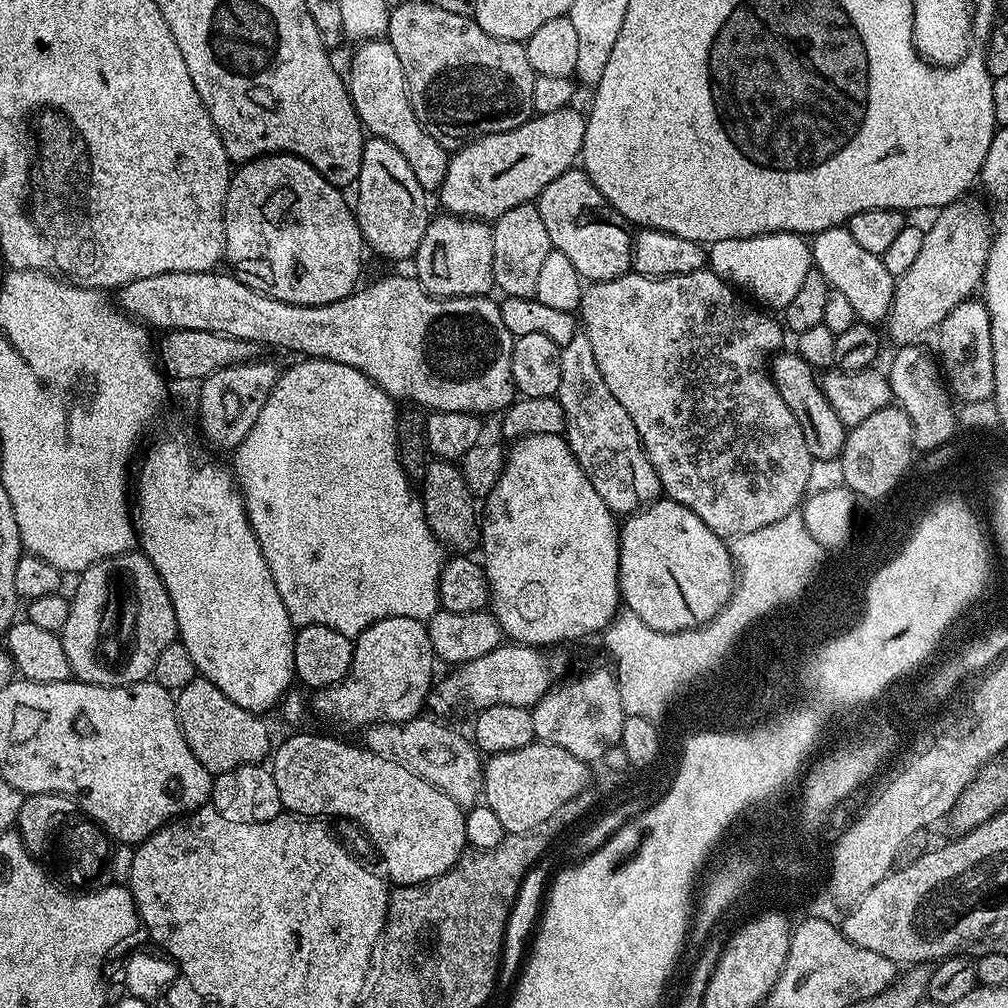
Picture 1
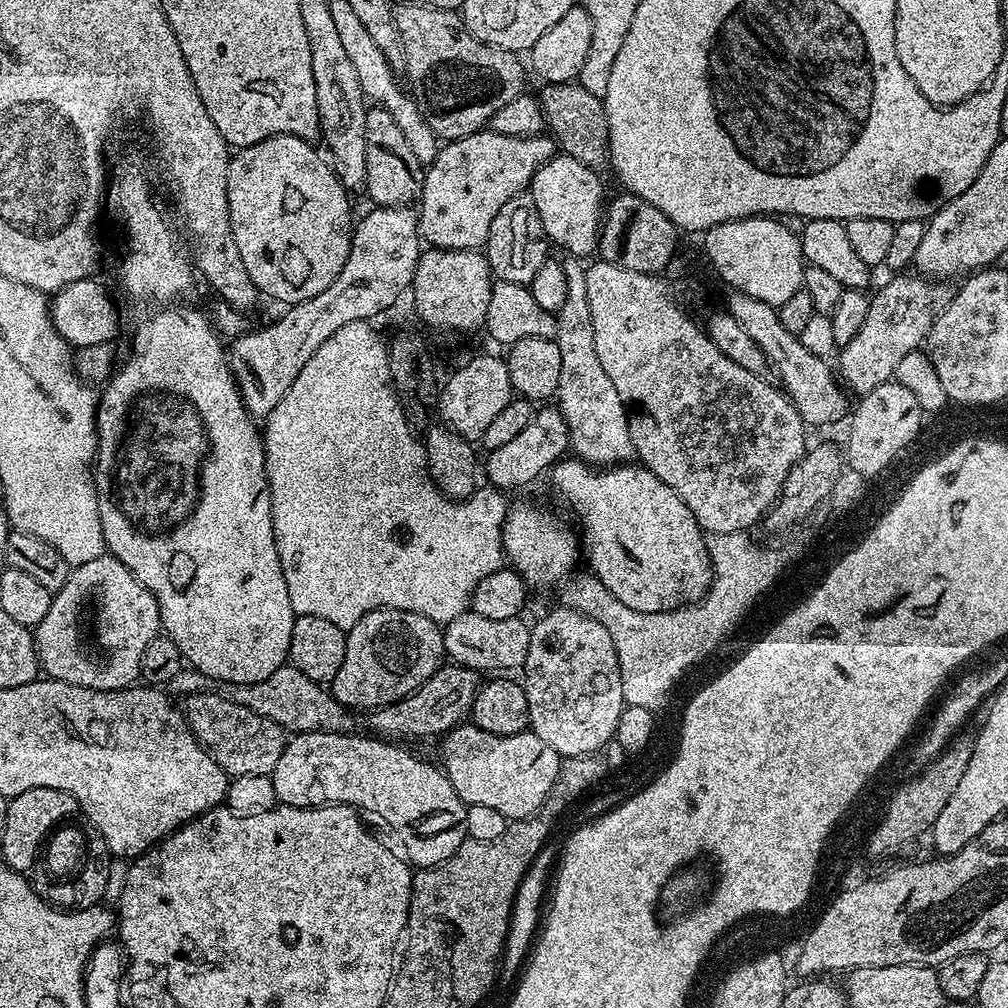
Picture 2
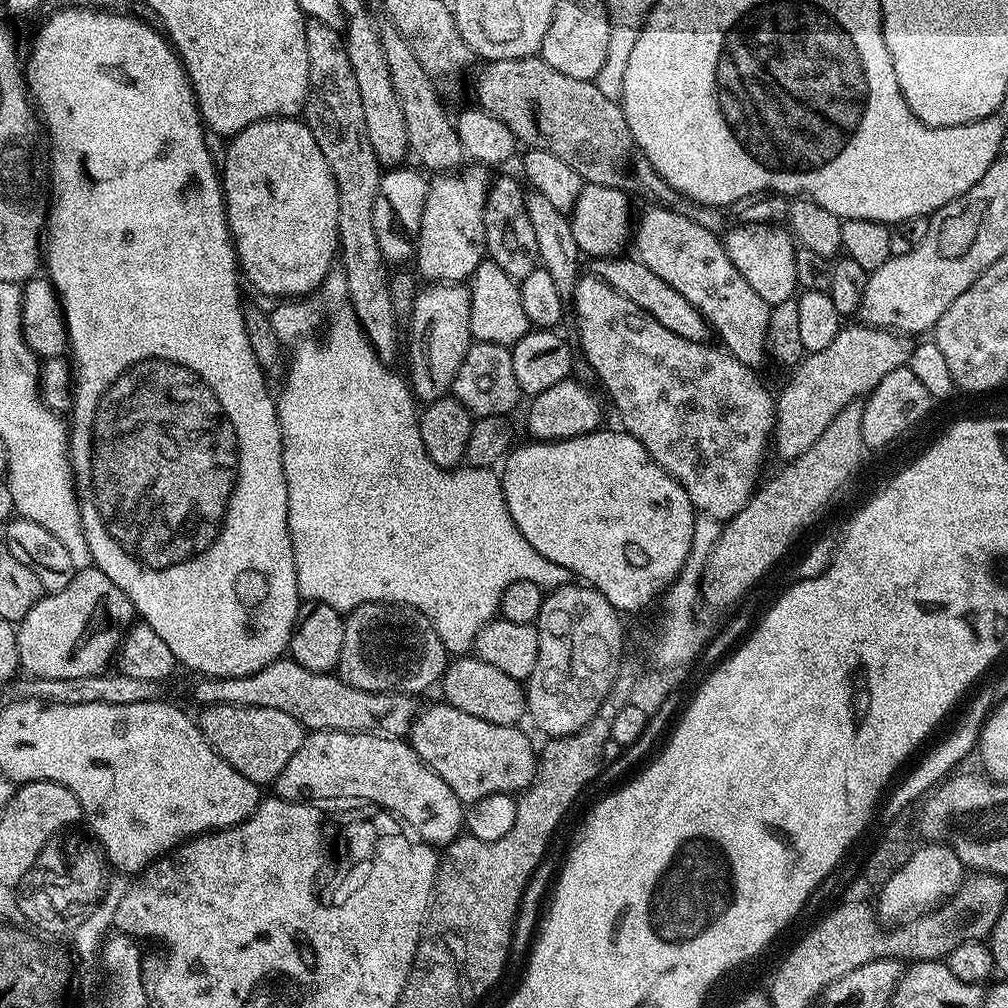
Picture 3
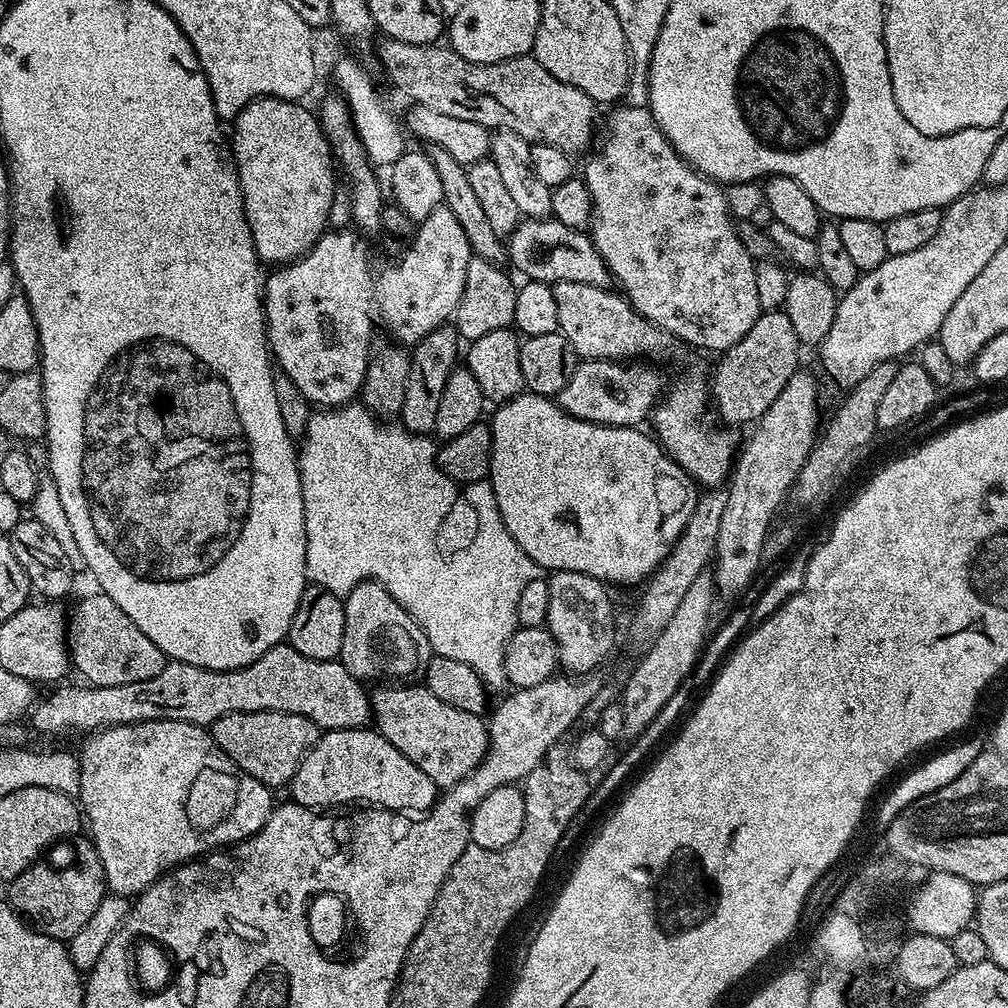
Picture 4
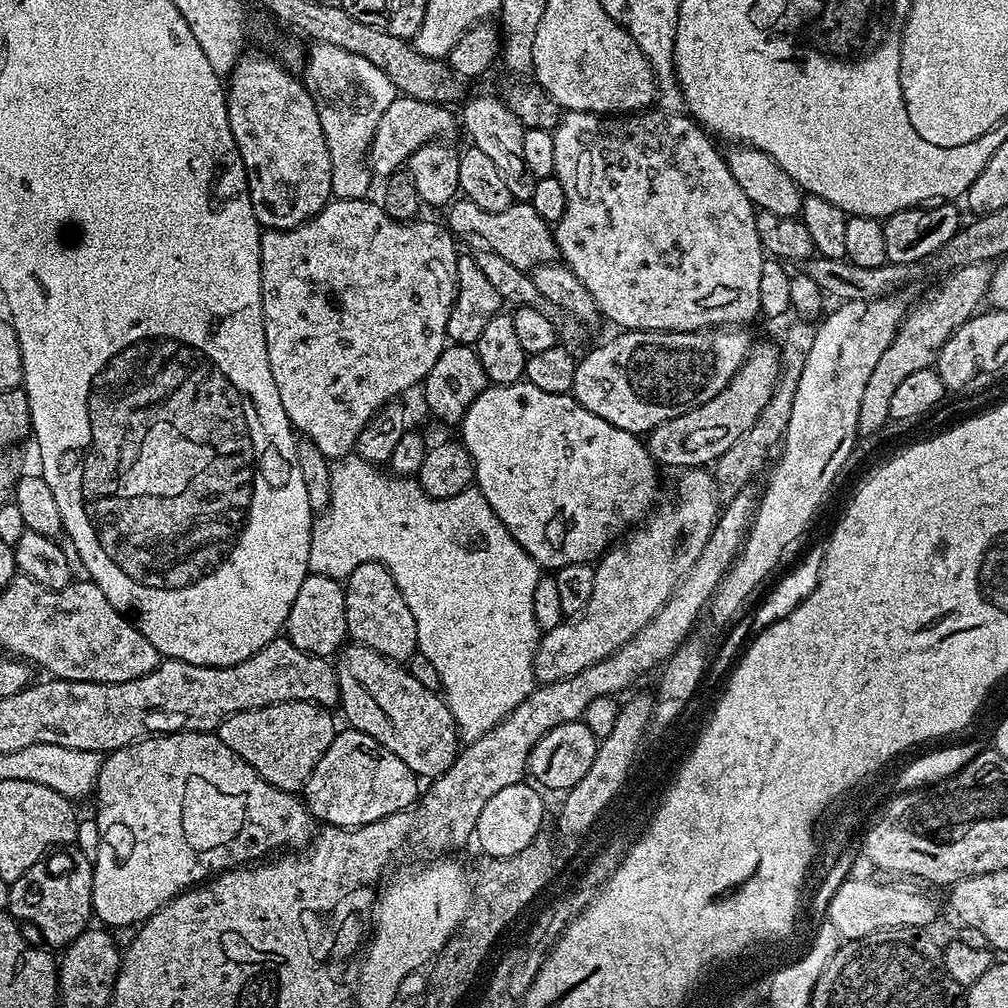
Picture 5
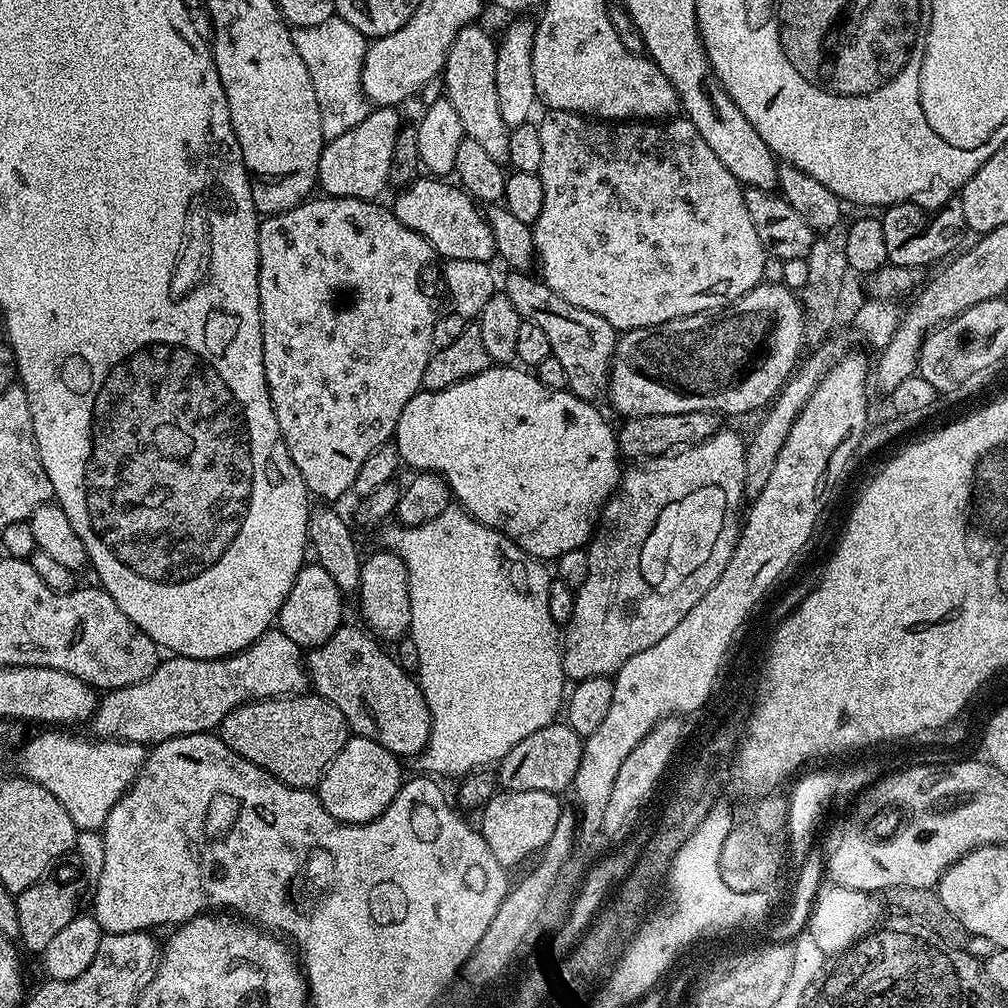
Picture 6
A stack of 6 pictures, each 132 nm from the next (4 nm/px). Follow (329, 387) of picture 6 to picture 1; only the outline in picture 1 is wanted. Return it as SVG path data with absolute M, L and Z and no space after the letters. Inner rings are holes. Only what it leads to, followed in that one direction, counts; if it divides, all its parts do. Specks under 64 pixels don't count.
M569 106L553 112L541 112L533 115L522 126L509 132L499 132L489 136L479 136L476 140L465 143L451 153L446 178L438 190L440 204L445 213L454 216L466 216L485 222L494 222L506 210L514 206L531 204L566 170L570 170L580 160L582 142L586 134L586 116L583 111L575 112Z

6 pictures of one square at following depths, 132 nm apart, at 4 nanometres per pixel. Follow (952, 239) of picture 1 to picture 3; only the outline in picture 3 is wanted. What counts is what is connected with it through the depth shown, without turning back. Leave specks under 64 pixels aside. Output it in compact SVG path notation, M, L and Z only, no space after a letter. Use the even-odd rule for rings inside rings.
M856 323L854 328L841 327L840 333L823 350L807 353L791 369L792 377L784 384L776 401L776 424L772 427L774 452L787 462L798 458L834 422L834 414L850 402L867 397L890 370L907 365L914 344L907 335L886 328L869 328Z

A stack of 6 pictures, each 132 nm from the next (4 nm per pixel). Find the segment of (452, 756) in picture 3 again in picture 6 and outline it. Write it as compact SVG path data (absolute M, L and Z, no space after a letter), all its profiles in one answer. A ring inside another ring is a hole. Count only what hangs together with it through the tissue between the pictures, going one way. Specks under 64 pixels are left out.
M345 623L330 639L307 653L310 688L342 710L355 735L386 746L398 758L415 758L428 746L430 710L419 683L380 647L381 641L363 627Z

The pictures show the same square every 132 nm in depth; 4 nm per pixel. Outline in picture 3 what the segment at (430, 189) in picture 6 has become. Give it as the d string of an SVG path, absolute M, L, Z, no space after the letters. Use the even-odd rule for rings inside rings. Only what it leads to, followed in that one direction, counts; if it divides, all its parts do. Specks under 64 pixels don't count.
M621 254L593 259L591 264L591 275L606 282L614 290L618 290L618 294L630 298L630 302L634 302L634 306L646 310L646 314L650 314L650 318L654 318L654 322L662 322L662 326L666 326L666 330L670 330L670 334L678 334L678 338L686 338L690 342L699 344L705 343L709 339L710 329L708 323L702 318L702 314L698 314L698 310L694 306L690 306L690 302L686 302L686 298L682 298L682 294L678 294L676 290L666 286L666 282L662 282L662 278L658 278L658 274L654 274L654 270L650 270L640 260L628 254Z

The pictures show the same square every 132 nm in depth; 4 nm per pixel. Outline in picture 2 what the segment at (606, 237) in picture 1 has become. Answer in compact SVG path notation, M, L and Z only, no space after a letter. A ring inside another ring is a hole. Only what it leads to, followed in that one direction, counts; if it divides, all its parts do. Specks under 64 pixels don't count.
M557 154L534 174L530 195L542 218L544 233L569 257L585 258L597 251L600 230L606 211L604 184L599 180L597 169L578 162L578 158Z

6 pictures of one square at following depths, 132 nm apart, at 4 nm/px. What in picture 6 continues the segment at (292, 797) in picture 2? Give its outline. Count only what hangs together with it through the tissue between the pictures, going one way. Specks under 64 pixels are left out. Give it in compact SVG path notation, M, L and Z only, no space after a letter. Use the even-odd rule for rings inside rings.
M349 735L346 746L338 750L334 762L324 771L318 795L324 809L344 824L365 824L388 809L402 783L401 761L386 746L365 736Z

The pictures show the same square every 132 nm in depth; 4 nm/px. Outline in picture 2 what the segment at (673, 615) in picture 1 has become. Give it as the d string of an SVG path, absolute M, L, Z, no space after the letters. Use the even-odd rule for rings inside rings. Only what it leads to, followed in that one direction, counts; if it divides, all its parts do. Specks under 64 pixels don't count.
M579 458L556 461L550 469L551 476L553 486L572 503L584 523L582 552L586 560L588 556L591 575L598 577L618 602L639 612L669 612L685 604L695 604L707 594L714 569L704 545L705 533L694 514L690 514L686 502L666 482L632 462L599 468Z

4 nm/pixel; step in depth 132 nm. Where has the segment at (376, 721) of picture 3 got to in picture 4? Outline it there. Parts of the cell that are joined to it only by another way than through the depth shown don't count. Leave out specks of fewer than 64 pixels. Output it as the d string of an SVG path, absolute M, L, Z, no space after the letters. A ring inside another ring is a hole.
M281 642L275 644L270 650L266 650L266 654L262 654L262 658L258 658L253 664L250 666L246 666L245 668L239 668L238 670L230 670L229 672L219 672L218 670L206 670L202 666L190 666L186 662L178 662L177 660L173 660L171 662L165 663L164 669L162 670L162 674L158 674L155 678L146 678L146 682L130 682L130 686L110 686L109 688L93 688L91 686L83 686L84 688L60 688L57 687L55 690L57 692L52 692L48 697L41 699L39 703L33 707L30 713L30 721L32 720L32 724L37 728L40 732L84 732L83 734L91 734L102 728L113 728L114 726L118 726L119 724L137 724L138 722L150 722L151 720L177 720L178 722L190 722L191 724L199 724L201 726L210 726L215 720L218 718L222 718L222 714L230 714L231 712L289 712L290 714L302 714L302 718L310 718L313 722L316 723L316 727L321 730L331 730L333 732L337 732L338 730L346 730L347 728L362 728L365 727L372 720L372 702L370 699L370 692L361 681L357 680L355 676L349 674L346 670L346 666L340 663L339 659L335 660L315 660L314 658L306 658L306 654L298 654L298 650L294 650L291 644L287 642Z

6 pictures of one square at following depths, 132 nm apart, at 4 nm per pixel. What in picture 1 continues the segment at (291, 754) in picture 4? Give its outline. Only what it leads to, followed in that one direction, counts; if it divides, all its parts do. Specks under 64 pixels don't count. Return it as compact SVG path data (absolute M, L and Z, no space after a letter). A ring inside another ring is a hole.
M203 678L191 680L174 696L176 717L182 734L198 762L213 774L245 767L248 764L263 765L274 748L274 739L268 733L268 724L263 715L242 710L238 702L230 702L214 682Z

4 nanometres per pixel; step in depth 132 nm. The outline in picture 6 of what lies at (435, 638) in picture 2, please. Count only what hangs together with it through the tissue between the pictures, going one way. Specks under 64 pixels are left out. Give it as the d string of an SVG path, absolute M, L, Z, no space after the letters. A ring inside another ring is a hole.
M379 550L360 565L360 616L363 627L381 641L395 642L409 635L412 627L410 618L410 586L406 562L397 552Z

